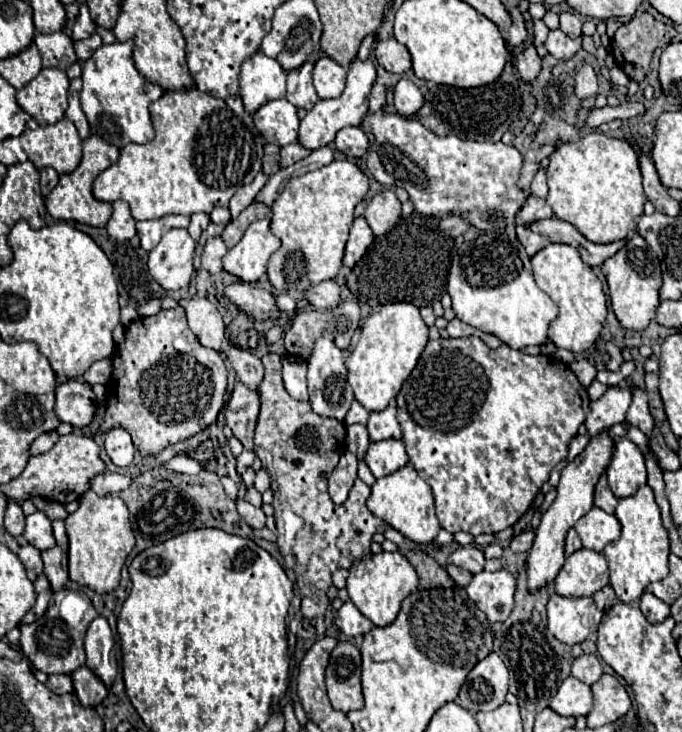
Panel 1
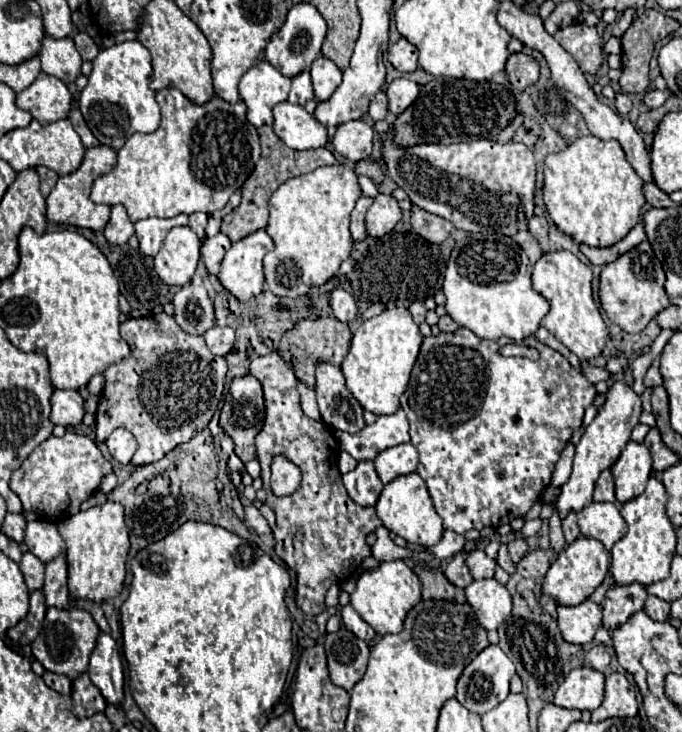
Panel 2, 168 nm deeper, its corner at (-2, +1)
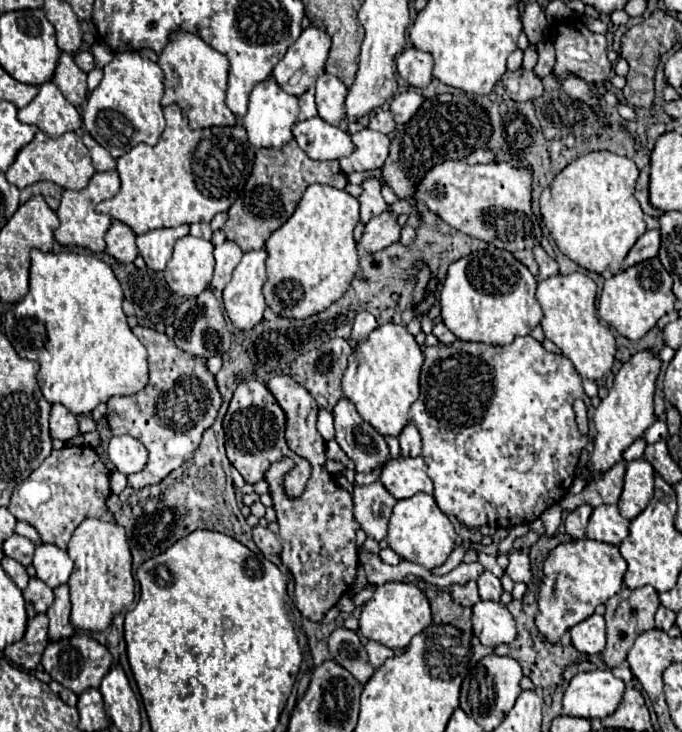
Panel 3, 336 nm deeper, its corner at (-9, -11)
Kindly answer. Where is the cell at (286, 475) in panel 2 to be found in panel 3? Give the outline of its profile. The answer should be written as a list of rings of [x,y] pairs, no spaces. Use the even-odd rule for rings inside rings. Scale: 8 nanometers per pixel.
[[[258,380],[240,382],[230,400],[226,418],[224,418],[228,460],[244,476],[244,480],[248,484],[256,484],[258,480],[264,478],[270,464],[280,462],[284,456],[290,456],[294,460],[294,468],[290,472],[286,472],[284,486],[286,486],[286,490],[300,490],[300,492],[288,492],[290,496],[300,498],[304,494],[308,478],[310,478],[310,464],[306,460],[302,460],[300,456],[296,456],[294,452],[290,452],[290,448],[286,448],[284,428],[286,428],[286,418],[282,416],[282,408],[278,408],[278,402],[274,400],[274,396],[266,388],[266,384],[262,384]]]

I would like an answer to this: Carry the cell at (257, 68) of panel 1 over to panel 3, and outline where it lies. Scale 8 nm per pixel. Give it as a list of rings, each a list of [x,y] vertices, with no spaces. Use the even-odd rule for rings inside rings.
[[[270,76],[268,80],[260,82],[254,86],[250,92],[250,102],[248,102],[248,114],[242,120],[242,126],[246,128],[250,142],[256,148],[280,148],[292,138],[292,126],[298,116],[298,98],[292,94],[286,94],[278,82]]]

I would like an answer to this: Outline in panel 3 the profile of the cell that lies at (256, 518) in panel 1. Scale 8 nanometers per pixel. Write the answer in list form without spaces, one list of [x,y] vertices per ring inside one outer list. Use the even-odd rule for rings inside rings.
[[[254,526],[252,532],[254,532],[254,542],[256,542],[256,546],[260,548],[262,554],[266,554],[266,556],[268,554],[280,554],[282,546],[280,546],[280,540],[274,532],[270,532],[264,526]]]

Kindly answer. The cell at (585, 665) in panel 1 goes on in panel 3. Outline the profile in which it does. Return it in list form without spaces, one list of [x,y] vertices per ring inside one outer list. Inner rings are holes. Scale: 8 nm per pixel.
[[[642,586],[636,590],[622,588],[616,596],[612,596],[606,602],[606,614],[604,614],[604,618],[606,618],[606,650],[604,650],[602,658],[610,670],[620,666],[626,660],[626,654],[628,654],[632,642],[636,640],[636,636],[654,628],[654,614],[656,614],[658,606],[660,606],[658,592],[650,586]]]

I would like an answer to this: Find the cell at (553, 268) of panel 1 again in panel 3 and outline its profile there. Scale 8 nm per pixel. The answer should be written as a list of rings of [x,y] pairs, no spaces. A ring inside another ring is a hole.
[[[584,272],[556,274],[538,282],[536,300],[544,310],[542,328],[548,340],[552,340],[566,358],[572,360],[574,368],[582,378],[598,380],[610,374],[616,354],[616,340],[608,326],[596,316],[596,284]]]

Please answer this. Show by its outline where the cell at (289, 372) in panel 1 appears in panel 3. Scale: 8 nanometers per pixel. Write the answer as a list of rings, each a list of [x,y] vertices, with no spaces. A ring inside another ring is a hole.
[[[320,410],[320,412],[318,412],[318,422],[316,422],[316,426],[318,426],[318,432],[322,434],[322,438],[324,438],[326,442],[334,440],[334,424],[332,424],[332,414],[330,414],[328,410]]]

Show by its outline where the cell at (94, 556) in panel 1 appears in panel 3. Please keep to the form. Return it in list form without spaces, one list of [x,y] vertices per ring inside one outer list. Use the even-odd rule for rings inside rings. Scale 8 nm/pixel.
[[[86,518],[74,530],[68,542],[68,554],[74,560],[74,570],[68,580],[72,600],[70,622],[80,630],[106,630],[112,618],[134,600],[132,554],[126,532],[116,522]]]

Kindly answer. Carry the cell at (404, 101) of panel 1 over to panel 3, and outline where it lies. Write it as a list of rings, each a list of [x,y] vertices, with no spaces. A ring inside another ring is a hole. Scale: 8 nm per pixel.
[[[404,92],[404,94],[396,94],[392,104],[390,104],[390,110],[394,114],[394,120],[398,124],[406,124],[416,112],[418,108],[422,106],[424,98],[416,92]]]

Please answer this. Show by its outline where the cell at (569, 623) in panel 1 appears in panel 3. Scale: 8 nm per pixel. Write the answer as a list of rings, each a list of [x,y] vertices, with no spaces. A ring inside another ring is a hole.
[[[592,614],[584,622],[570,628],[572,646],[582,654],[600,654],[606,644],[606,628],[604,618],[600,614]]]

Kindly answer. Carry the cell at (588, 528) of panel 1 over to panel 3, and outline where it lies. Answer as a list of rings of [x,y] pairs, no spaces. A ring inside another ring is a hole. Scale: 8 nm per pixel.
[[[602,506],[592,512],[586,528],[586,536],[590,540],[620,546],[620,542],[628,536],[628,526],[630,520],[626,520],[616,506]]]

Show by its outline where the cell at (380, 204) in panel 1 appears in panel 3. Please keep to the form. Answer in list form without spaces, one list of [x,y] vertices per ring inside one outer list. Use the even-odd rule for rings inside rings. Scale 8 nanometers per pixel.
[[[382,212],[382,216],[374,216],[366,224],[360,246],[366,252],[384,250],[400,240],[400,230],[402,228],[398,226],[398,216],[392,212]]]

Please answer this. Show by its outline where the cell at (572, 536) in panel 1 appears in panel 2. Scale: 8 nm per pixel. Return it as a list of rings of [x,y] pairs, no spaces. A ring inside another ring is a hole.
[[[569,512],[565,518],[563,518],[563,534],[565,534],[565,540],[571,544],[579,534],[579,526],[577,526],[577,512]]]

